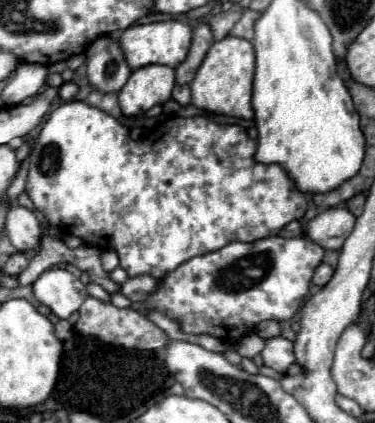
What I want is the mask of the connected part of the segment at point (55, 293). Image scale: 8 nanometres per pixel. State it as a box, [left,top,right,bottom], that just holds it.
[33,269,87,319]

